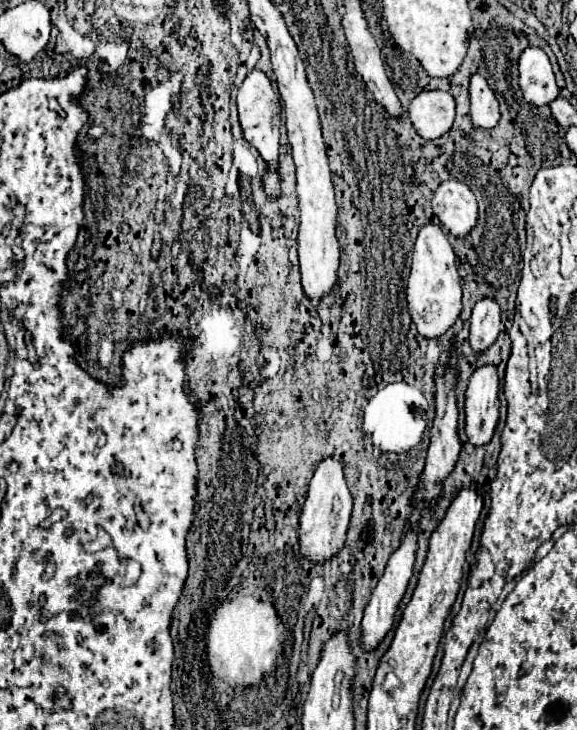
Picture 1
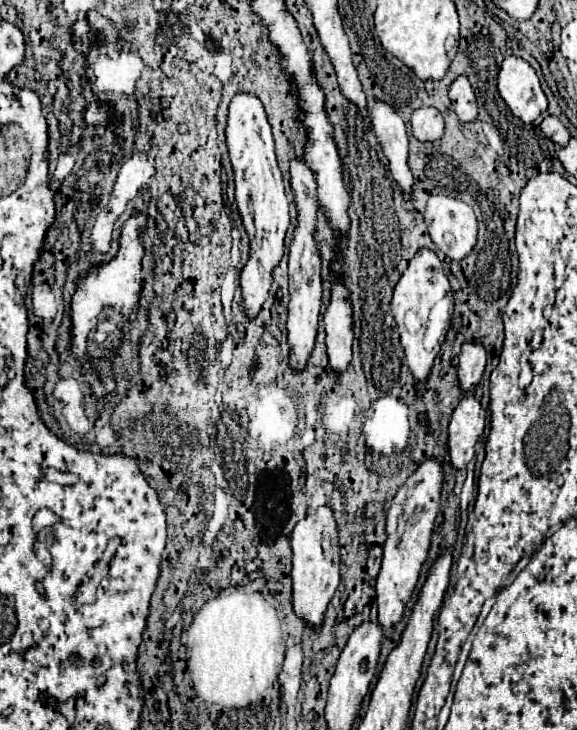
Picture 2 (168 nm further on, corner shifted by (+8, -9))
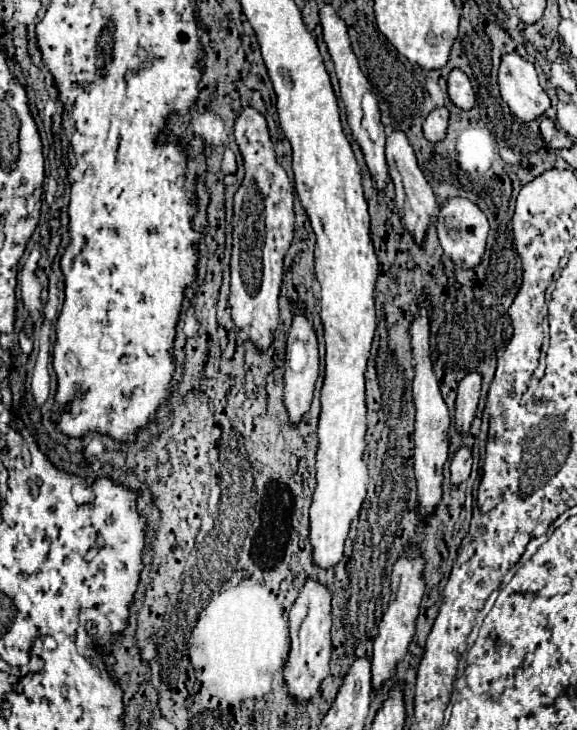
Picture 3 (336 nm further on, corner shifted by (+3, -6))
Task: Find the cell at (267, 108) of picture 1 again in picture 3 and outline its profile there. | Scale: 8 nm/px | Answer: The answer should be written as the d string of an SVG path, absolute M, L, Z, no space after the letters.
M245 106L235 120L235 142L243 156L243 182L235 192L233 252L231 252L231 294L229 306L237 328L249 334L259 348L269 348L273 330L279 324L277 298L283 280L283 256L293 240L293 186L277 160L265 116Z

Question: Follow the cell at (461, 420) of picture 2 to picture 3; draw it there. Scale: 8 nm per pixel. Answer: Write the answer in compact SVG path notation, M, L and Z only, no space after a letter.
M459 448L451 460L451 482L459 486L471 474L471 448Z

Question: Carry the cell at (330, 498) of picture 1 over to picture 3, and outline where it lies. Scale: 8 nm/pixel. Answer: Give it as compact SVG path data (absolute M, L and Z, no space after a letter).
M307 578L289 614L291 628L291 650L285 664L285 680L289 694L301 702L313 698L319 690L321 680L329 674L331 658L331 592L317 578Z

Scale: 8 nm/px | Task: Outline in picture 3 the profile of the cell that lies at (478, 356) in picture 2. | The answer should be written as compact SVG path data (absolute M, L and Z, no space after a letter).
M469 372L457 388L457 402L455 402L455 422L459 432L467 432L475 410L477 410L477 400L479 400L479 392L481 392L481 380L483 376L479 372Z

